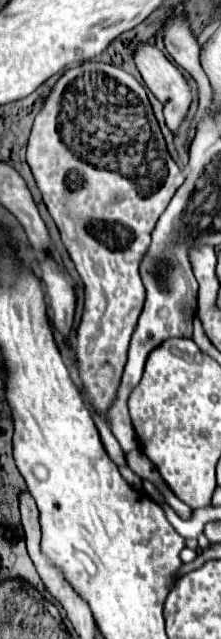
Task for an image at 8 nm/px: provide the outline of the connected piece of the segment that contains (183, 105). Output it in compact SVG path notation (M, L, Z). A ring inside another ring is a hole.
M145 42L139 50L137 50L137 56L135 56L135 64L139 66L139 72L147 84L147 88L153 92L153 96L163 104L163 114L165 114L165 122L169 126L171 132L177 132L181 122L185 120L187 112L189 112L189 106L191 106L191 100L193 100L193 90L187 82L187 78L181 74L179 66L175 66L173 62L169 62L165 58L165 54L161 50L157 50L155 44L151 42Z

